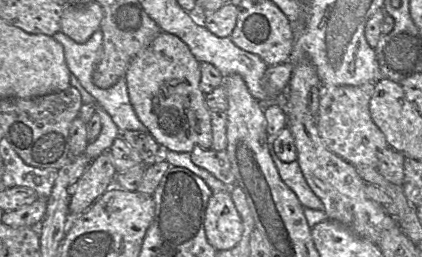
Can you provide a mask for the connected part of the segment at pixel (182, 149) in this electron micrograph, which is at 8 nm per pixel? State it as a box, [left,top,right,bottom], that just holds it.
[125,32,212,154]

